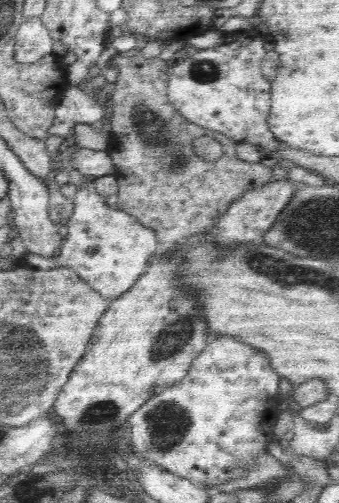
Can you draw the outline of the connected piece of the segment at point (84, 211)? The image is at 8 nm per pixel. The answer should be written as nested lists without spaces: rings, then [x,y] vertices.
[[[93,182],[83,183],[78,187],[73,203],[73,213],[66,224],[68,234],[62,239],[58,252],[49,257],[28,254],[24,256],[24,262],[42,270],[58,266],[72,268],[102,296],[118,298],[134,286],[134,280],[144,274],[144,268],[148,266],[158,246],[155,231],[140,224],[136,217],[126,211],[106,205],[105,197],[100,196]]]

